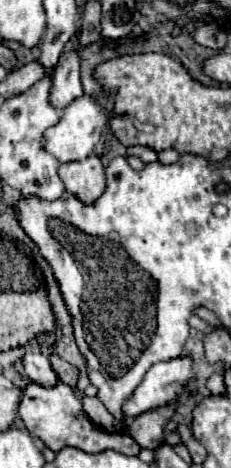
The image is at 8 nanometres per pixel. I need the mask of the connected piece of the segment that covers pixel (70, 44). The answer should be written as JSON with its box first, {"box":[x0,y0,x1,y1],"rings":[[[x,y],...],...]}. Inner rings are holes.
{"box":[52,30,82,108],"rings":[[[78,30],[74,38],[70,38],[60,54],[60,62],[56,66],[56,76],[52,80],[52,104],[56,108],[68,106],[72,100],[80,98],[82,84],[80,84],[80,54],[78,54]]]}

